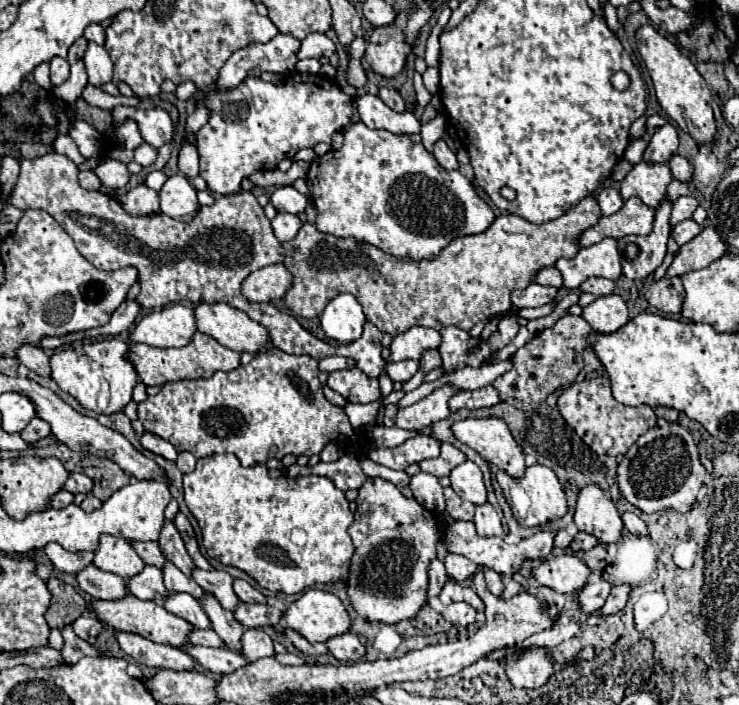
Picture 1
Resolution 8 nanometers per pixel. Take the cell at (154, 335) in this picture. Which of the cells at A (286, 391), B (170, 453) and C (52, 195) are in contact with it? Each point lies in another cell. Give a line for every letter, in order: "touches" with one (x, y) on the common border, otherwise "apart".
A: apart
B: apart
C: touches (166, 305)

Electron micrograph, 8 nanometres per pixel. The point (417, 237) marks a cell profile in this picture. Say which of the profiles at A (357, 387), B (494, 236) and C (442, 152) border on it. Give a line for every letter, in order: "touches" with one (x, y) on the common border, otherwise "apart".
A: apart
B: touches (396, 256)
C: touches (442, 165)

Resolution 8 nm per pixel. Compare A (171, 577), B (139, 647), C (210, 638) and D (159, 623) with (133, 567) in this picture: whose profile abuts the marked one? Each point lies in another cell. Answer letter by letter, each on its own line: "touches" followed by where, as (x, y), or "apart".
A: apart
B: apart
C: apart
D: apart

